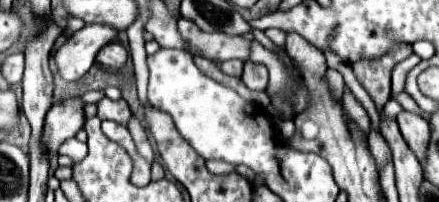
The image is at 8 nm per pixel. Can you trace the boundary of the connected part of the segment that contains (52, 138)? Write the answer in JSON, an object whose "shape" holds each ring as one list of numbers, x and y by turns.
{"shape":[[71,98,51,106,41,134,41,144,45,146,45,152,49,156,57,154,59,146,65,140,73,138,83,128,83,124,85,124,85,116,83,116,83,104,79,98]]}

